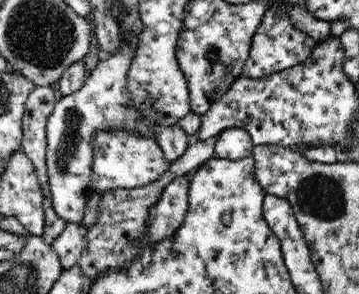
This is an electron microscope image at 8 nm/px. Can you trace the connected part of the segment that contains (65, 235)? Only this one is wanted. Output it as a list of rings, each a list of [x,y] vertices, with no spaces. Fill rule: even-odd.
[[[67,223],[64,231],[51,244],[58,254],[64,270],[77,264],[82,251],[86,249],[88,228],[81,223]]]

